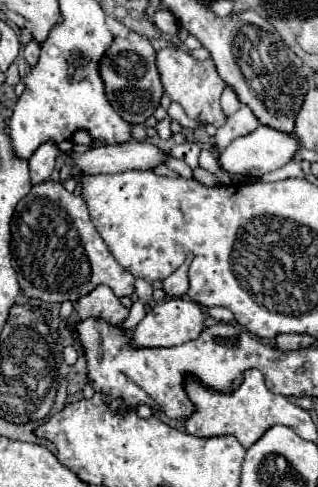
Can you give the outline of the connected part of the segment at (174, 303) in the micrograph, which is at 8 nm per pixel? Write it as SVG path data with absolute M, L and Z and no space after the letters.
M169 298L165 302L159 302L141 322L135 330L129 332L129 344L135 348L165 348L165 346L177 346L187 340L195 340L203 330L203 312L199 304L193 300L183 298Z

